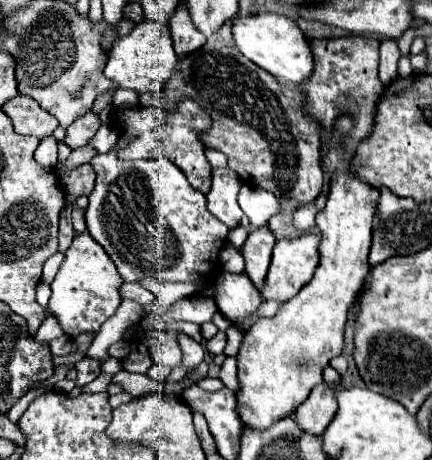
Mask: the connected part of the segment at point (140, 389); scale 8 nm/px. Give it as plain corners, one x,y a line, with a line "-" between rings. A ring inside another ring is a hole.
119,371
113,377
113,383
121,383
123,389
133,397
143,397
143,395
159,389
159,383
155,383
149,375
137,375
137,373
129,373
129,371

